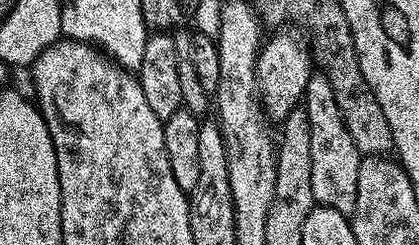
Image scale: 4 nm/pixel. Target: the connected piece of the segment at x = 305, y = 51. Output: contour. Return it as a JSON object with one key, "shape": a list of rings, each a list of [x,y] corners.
{"shape":[[[277,30],[272,33],[273,36],[264,41],[261,46],[261,51],[257,54],[257,98],[261,102],[261,107],[268,119],[273,122],[280,122],[287,118],[287,114],[291,112],[291,110],[295,107],[298,107],[304,101],[305,91],[307,90],[307,82],[311,79],[313,75],[315,75],[315,68],[313,68],[313,60],[315,64],[315,56],[311,51],[310,41],[307,39],[306,33],[301,30]]]}

